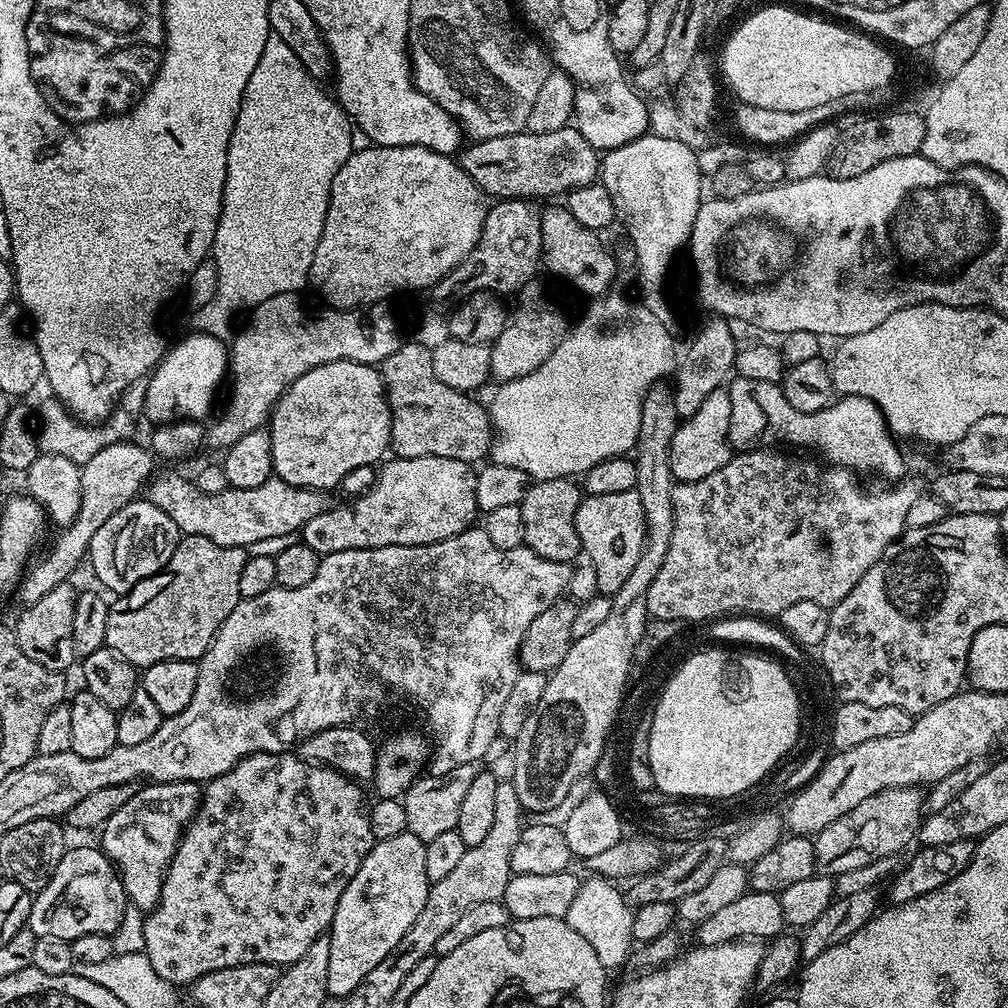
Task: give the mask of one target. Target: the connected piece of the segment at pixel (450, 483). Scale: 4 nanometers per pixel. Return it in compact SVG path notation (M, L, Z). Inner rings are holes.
M441 456L390 460L383 465L385 468L381 470L376 486L365 496L338 508L330 506L318 518L310 518L302 529L302 543L323 558L338 550L351 548L381 548L391 544L418 546L442 542L462 534L477 523L478 472L473 465L458 458Z

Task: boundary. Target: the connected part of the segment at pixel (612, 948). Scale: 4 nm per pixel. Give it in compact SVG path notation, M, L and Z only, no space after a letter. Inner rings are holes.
M589 875L580 885L574 902L570 902L567 922L594 946L594 954L598 954L598 962L609 970L620 968L624 963L629 963L630 953L634 948L632 938L632 914L634 908L628 903L625 893L616 889L617 886L611 879L603 876Z

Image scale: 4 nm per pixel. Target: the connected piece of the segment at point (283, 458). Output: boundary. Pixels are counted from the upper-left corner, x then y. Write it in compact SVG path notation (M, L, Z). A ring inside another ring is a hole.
M335 360L329 364L318 366L306 374L302 374L302 378L295 380L284 391L284 397L277 402L276 407L272 410L270 431L272 433L272 471L279 479L285 480L288 484L293 484L299 488L332 490L332 487L339 480L346 479L351 472L356 472L359 468L364 468L367 464L374 463L375 460L381 459L380 461L383 461L385 459L384 451L386 453L389 451L392 443L392 411L388 409L388 393L384 390L384 378L371 364L359 364L349 360Z

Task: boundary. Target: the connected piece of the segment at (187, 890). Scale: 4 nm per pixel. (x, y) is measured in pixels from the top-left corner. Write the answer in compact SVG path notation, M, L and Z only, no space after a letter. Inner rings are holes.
M291 751L255 752L242 758L226 774L215 776L213 780L203 785L200 797L200 807L192 821L180 838L180 845L160 887L160 903L143 917L145 946L144 955L150 958L150 966L168 984L173 986L191 986L193 982L211 972L237 968L243 964L275 964L287 966L294 963L318 937L325 935L331 929L334 910L338 910L338 898L342 898L342 890L350 886L350 878L358 874L358 866L370 854L373 846L372 831L368 808L364 804L364 792L357 781L347 777L343 772L327 766L317 766Z

